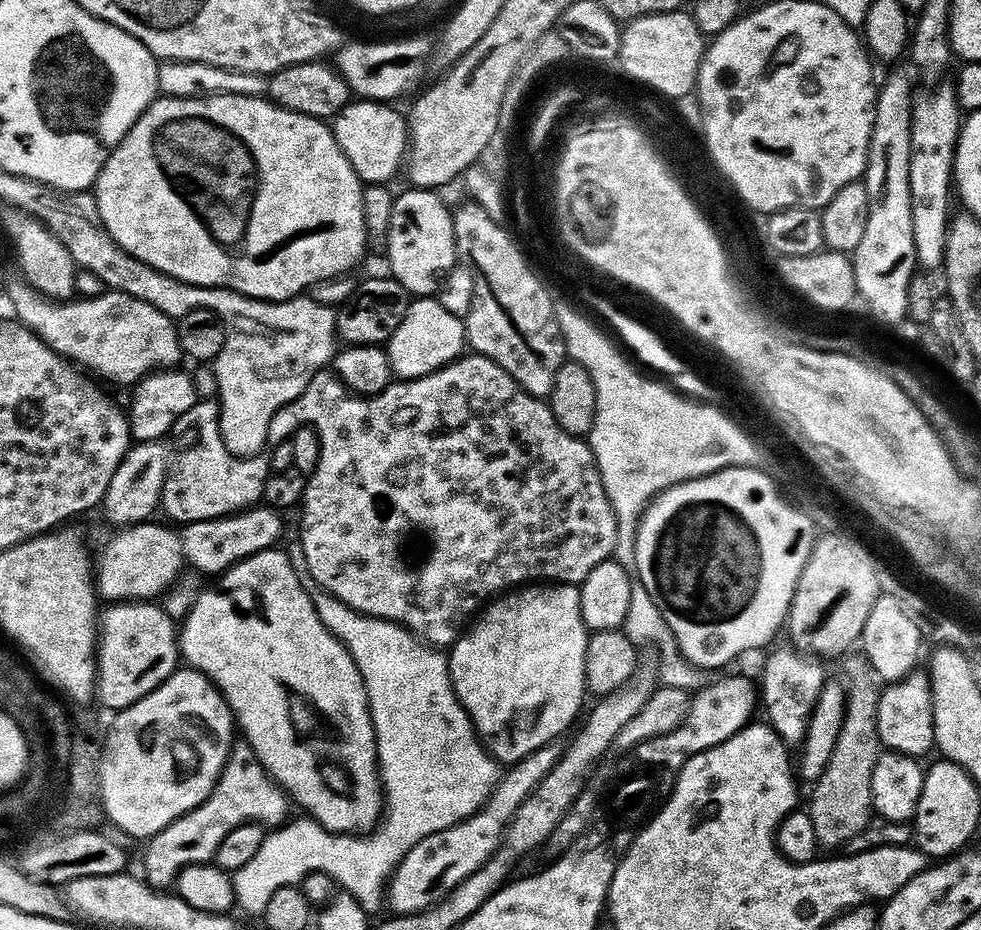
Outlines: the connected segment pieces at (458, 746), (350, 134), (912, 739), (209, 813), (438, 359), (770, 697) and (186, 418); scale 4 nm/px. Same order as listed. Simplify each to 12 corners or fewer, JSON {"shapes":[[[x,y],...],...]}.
{"shapes":[[[300,572],[362,674],[384,790],[367,834],[307,814],[231,873],[263,914],[311,872],[374,914],[502,768],[448,657]],[[356,98],[330,127],[364,184],[406,156],[408,125],[388,102]],[[913,670],[881,691],[889,752],[924,758],[936,739],[932,682]],[[246,742],[211,794],[143,845],[143,879],[171,889],[228,831],[283,825],[284,789]],[[409,303],[386,345],[393,377],[422,378],[465,348],[463,319]],[[780,648],[758,692],[785,745],[808,733],[818,695],[813,657]],[[197,400],[176,428],[160,494],[183,526],[231,516],[261,499],[268,452],[235,456],[220,406]]]}

